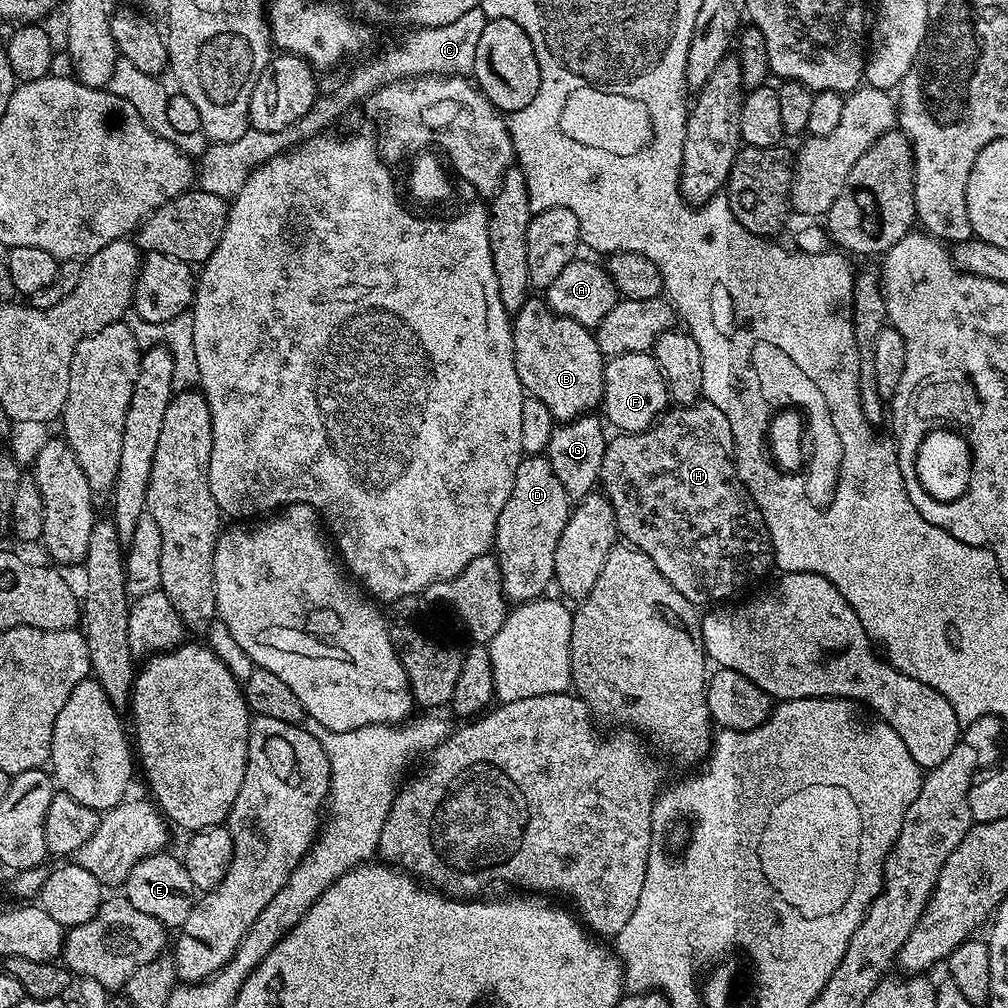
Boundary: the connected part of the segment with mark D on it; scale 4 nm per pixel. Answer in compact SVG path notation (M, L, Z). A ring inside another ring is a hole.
M547 455L523 457L514 478L514 490L498 514L494 555L502 574L502 590L513 605L543 597L554 580L554 550L568 521L570 501Z

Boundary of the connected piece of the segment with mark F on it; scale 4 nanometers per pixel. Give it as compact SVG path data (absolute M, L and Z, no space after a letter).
M631 352L611 357L604 365L602 416L621 433L645 432L659 421L669 407L668 387L658 370L658 362L646 352Z

